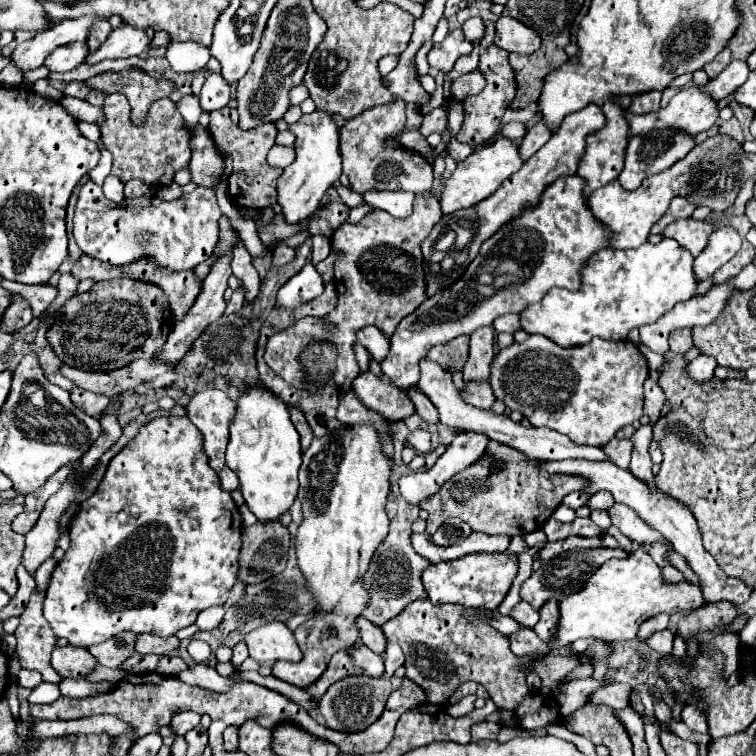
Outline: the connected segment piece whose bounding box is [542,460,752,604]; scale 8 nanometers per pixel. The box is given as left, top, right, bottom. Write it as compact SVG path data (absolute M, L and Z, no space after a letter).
M564 460L564 462L542 462L542 468L552 472L552 474L580 474L592 480L592 484L586 488L586 492L594 494L598 490L610 490L614 494L614 500L620 504L626 504L628 508L636 510L636 514L654 530L658 530L664 538L668 538L674 546L674 550L690 564L690 568L698 574L700 578L700 588L704 592L704 600L706 602L720 602L720 600L728 600L732 604L744 604L746 596L752 592L748 590L748 586L744 586L742 580L730 578L724 572L720 572L720 566L714 562L712 554L706 552L706 548L702 546L702 534L698 530L696 518L692 514L692 510L682 504L680 500L676 500L674 496L664 494L660 488L650 486L648 482L632 476L630 470L622 470L618 468L614 462L608 460Z

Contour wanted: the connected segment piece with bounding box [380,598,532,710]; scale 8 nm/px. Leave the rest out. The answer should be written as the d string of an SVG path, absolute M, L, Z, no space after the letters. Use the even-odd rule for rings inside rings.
M414 600L398 616L382 624L382 632L388 642L396 642L406 656L406 676L420 684L428 692L432 704L442 704L452 692L468 680L486 686L490 698L498 708L516 710L518 704L530 694L526 686L526 674L518 670L520 664L532 658L516 658L510 650L508 636L490 626L486 610L472 610L460 604L434 606L430 600Z

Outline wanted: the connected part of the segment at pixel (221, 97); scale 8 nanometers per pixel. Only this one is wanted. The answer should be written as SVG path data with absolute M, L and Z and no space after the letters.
M210 74L200 92L202 106L226 106L230 102L230 86L220 74Z

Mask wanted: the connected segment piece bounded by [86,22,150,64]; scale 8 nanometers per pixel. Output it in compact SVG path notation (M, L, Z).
M122 22L118 28L114 28L108 36L108 40L98 48L98 52L88 54L88 64L96 64L104 58L130 58L140 56L150 46L150 38L144 30Z

